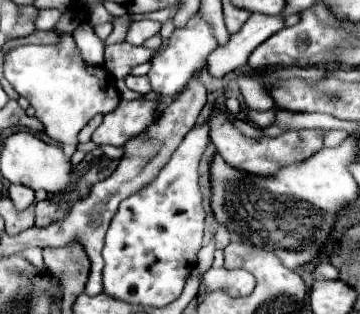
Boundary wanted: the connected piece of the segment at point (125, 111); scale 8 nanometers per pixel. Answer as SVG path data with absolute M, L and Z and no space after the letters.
M147 99L121 101L115 111L103 117L103 123L95 129L91 141L99 147L125 145L127 139L137 137L155 121L153 113L157 111L157 105L159 105L157 101L147 101Z

